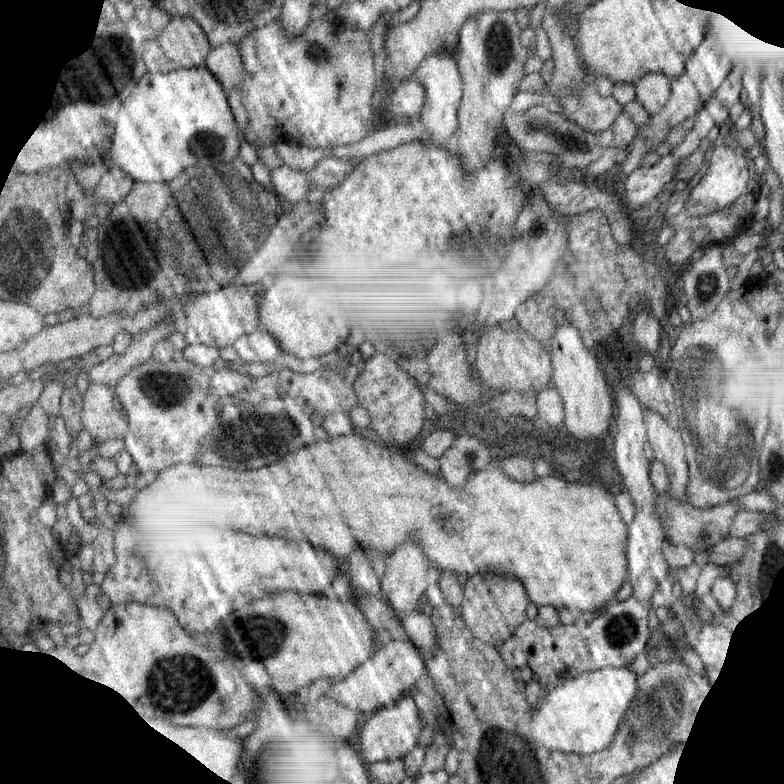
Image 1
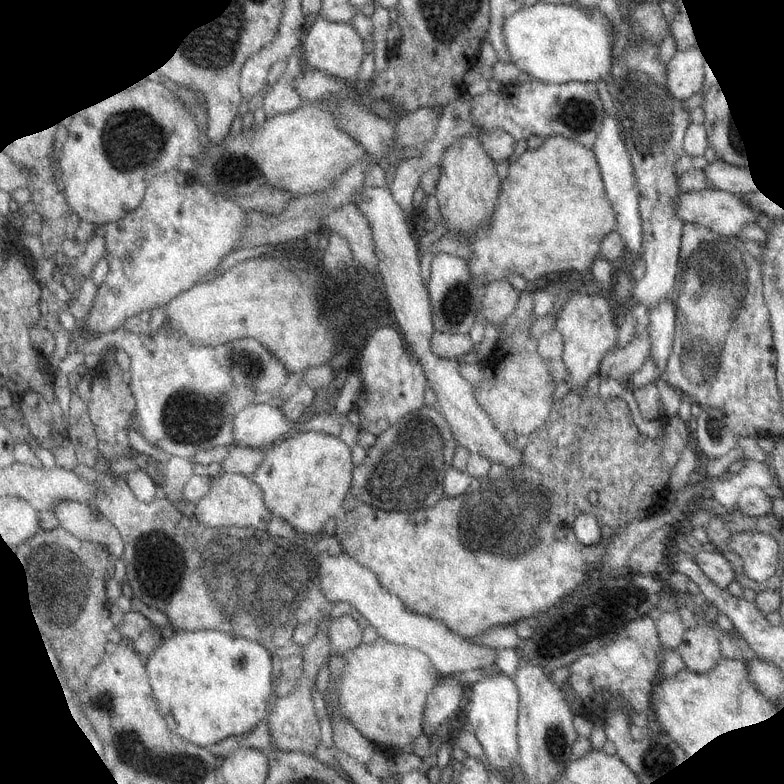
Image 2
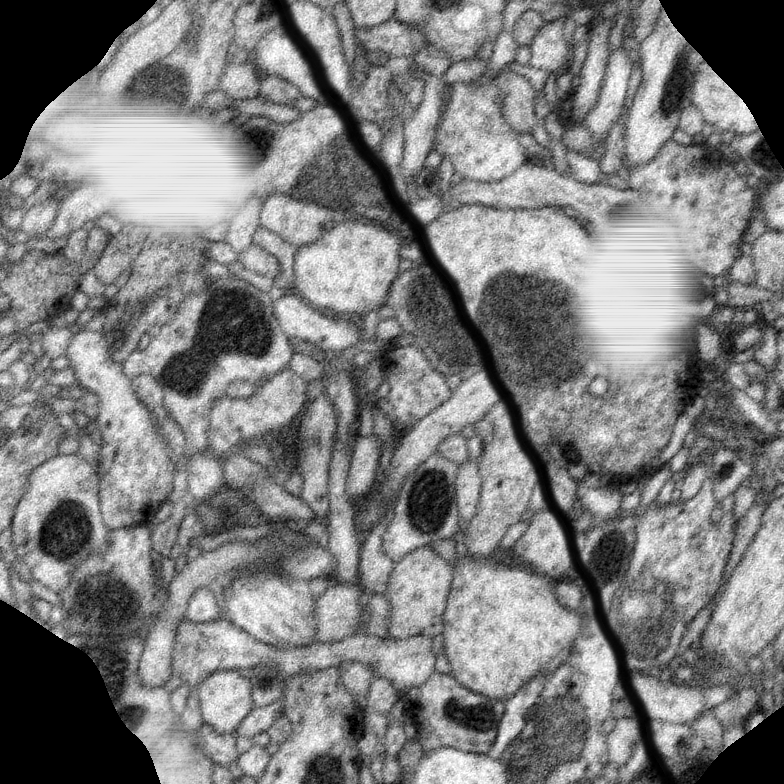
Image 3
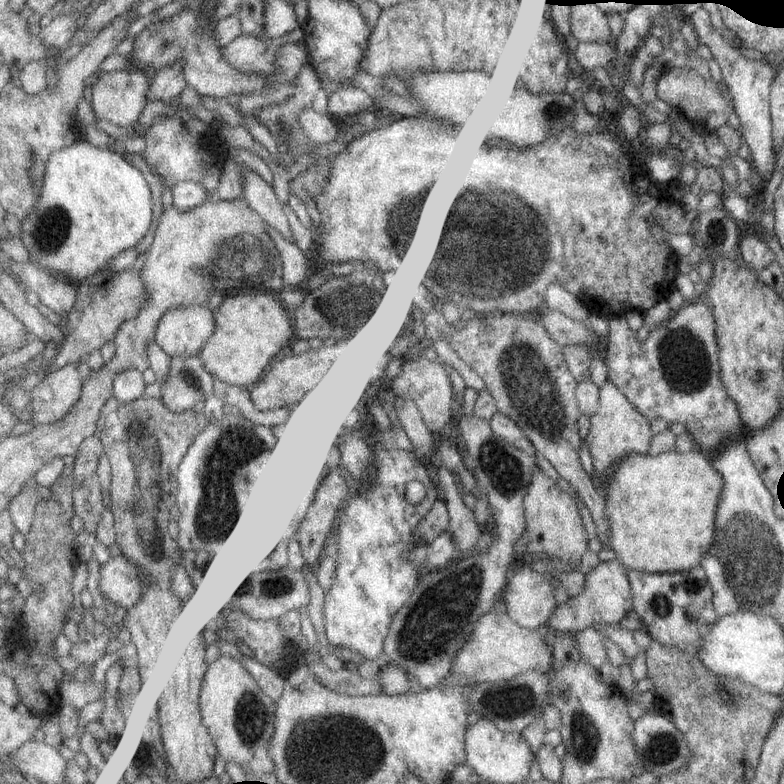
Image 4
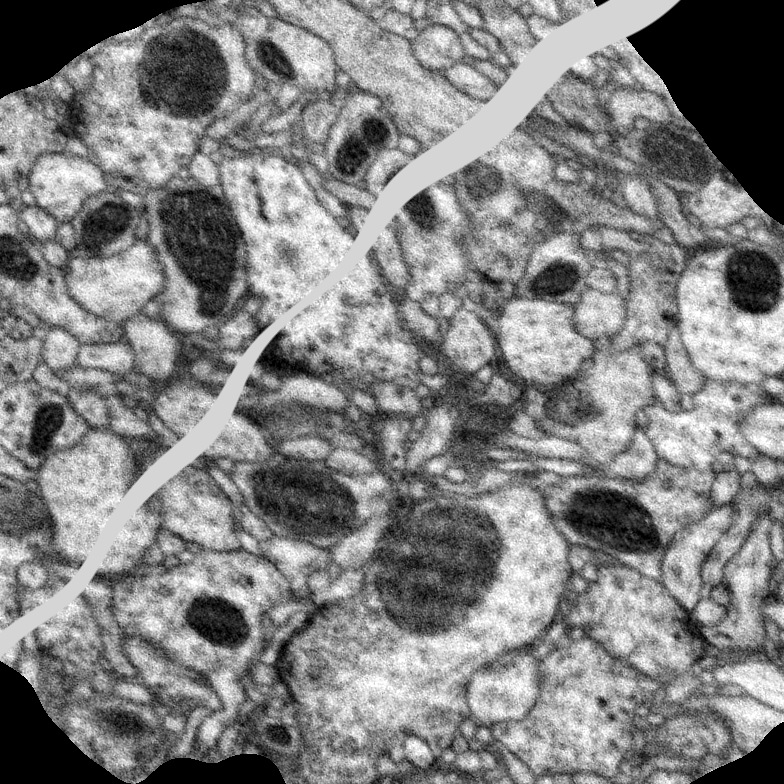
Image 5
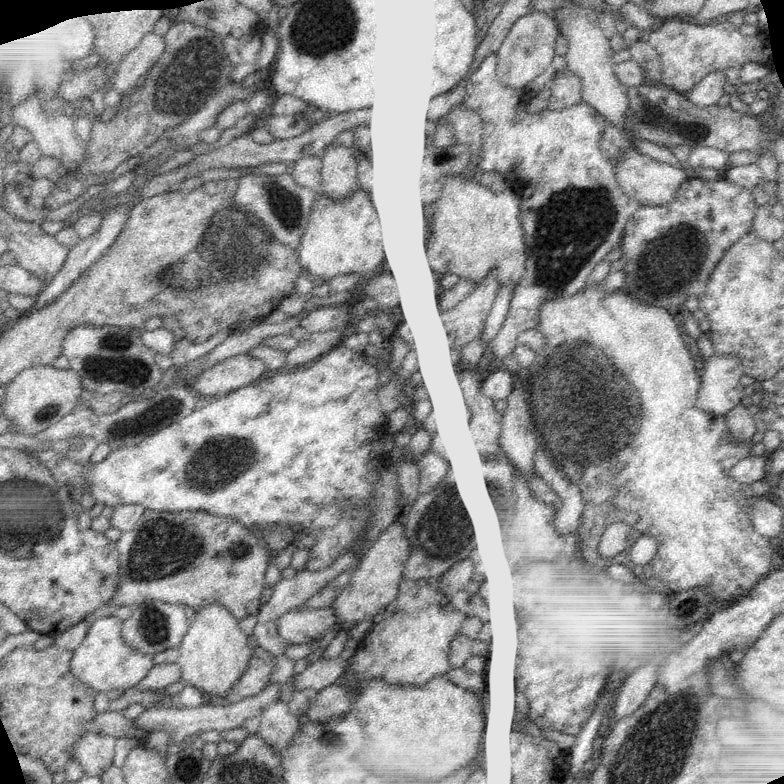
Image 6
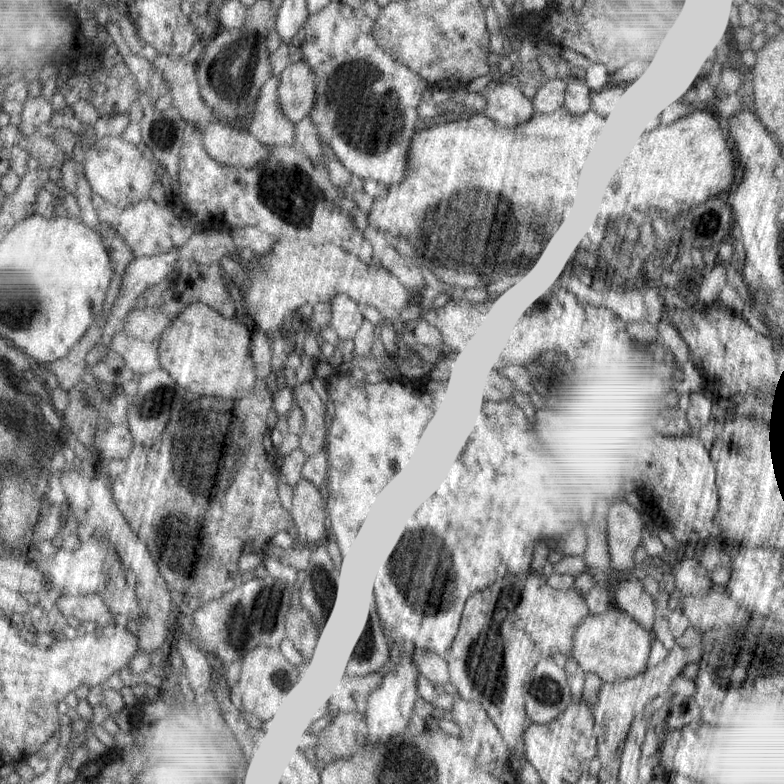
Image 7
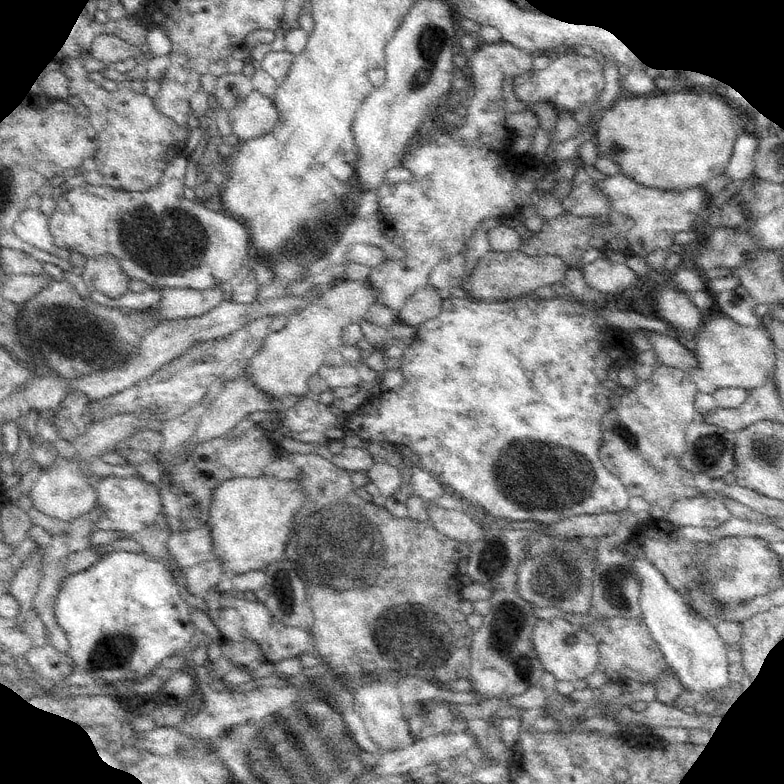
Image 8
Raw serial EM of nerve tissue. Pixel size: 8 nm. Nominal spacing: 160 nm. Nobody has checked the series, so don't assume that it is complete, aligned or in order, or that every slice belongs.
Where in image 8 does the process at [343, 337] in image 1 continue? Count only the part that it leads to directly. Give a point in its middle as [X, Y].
[251, 520]

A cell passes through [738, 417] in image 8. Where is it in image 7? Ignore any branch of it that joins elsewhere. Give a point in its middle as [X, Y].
[618, 703]

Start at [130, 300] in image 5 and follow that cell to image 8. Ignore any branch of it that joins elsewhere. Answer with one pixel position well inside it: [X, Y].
[729, 355]

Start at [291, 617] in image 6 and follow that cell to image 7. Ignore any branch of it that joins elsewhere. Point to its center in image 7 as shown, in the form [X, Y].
[624, 525]

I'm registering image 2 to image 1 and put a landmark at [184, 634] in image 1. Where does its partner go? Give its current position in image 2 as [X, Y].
[148, 186]

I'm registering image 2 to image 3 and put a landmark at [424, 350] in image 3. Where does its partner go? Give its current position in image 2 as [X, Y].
[396, 431]

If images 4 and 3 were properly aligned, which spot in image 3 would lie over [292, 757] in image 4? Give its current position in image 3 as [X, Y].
[74, 583]

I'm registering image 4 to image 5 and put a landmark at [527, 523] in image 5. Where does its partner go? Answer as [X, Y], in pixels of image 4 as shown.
[371, 203]

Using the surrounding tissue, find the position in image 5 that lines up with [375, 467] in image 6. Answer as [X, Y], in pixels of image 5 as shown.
[329, 416]

